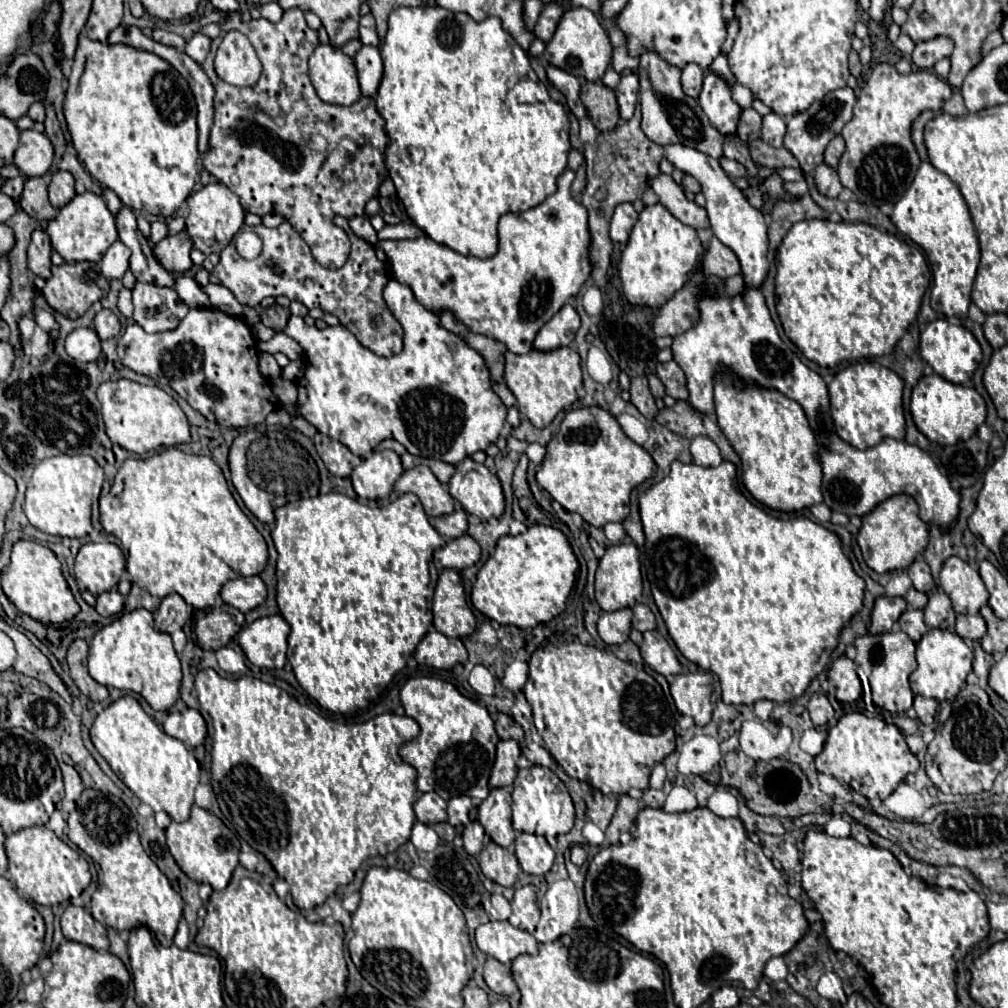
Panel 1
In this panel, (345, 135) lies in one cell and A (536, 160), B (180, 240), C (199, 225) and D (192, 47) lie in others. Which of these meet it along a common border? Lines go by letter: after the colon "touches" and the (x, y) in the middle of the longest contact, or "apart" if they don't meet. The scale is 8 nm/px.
A: touches (385, 134)
B: apart
C: touches (235, 194)
D: touches (208, 52)

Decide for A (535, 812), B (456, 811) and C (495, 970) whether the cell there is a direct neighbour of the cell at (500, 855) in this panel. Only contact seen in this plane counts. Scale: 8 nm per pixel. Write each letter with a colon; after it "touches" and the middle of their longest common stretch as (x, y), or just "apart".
A: apart
B: apart
C: apart

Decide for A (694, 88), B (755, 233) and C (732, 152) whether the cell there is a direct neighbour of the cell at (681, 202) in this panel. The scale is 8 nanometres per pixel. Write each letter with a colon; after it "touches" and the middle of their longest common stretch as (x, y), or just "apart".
A: apart
B: touches (708, 218)
C: apart

